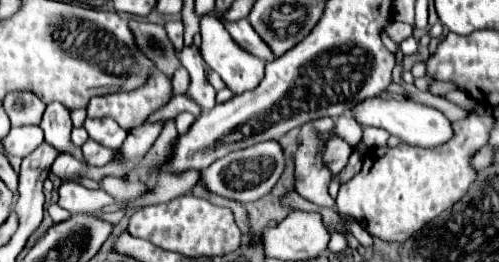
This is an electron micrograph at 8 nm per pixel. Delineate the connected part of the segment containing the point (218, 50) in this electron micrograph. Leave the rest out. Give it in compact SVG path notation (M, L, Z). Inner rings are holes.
M203 16L201 18L201 38L203 38L203 44L201 44L203 60L221 76L225 86L235 96L259 86L259 82L263 80L263 72L265 72L265 62L255 58L255 56L251 56L249 52L243 52L243 48L239 48L231 40L231 36L225 32L225 28L223 28L219 18L215 18L215 16Z

